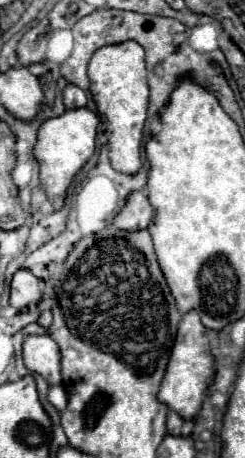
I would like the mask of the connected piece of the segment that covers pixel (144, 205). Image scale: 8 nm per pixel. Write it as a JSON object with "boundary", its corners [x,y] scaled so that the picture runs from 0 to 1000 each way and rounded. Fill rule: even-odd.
{"boundary":[[[543,417],[502,456],[469,469],[461,478],[461,491],[478,500],[510,500],[510,504],[551,504],[551,500],[584,500],[616,487],[616,474],[624,474],[624,456],[600,439],[600,426],[592,417]]]}

